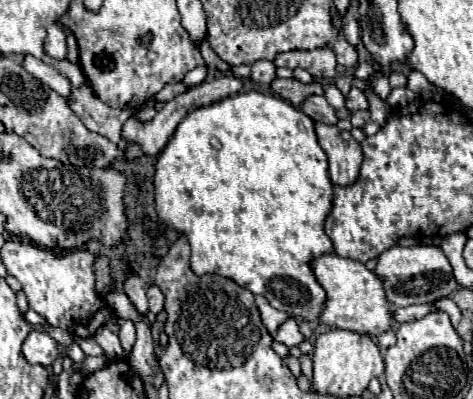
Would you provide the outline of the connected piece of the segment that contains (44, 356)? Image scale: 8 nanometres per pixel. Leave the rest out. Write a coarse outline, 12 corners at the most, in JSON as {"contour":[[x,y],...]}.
{"contour":[[32,331],[22,345],[28,363],[50,367],[58,343],[44,331]]}

